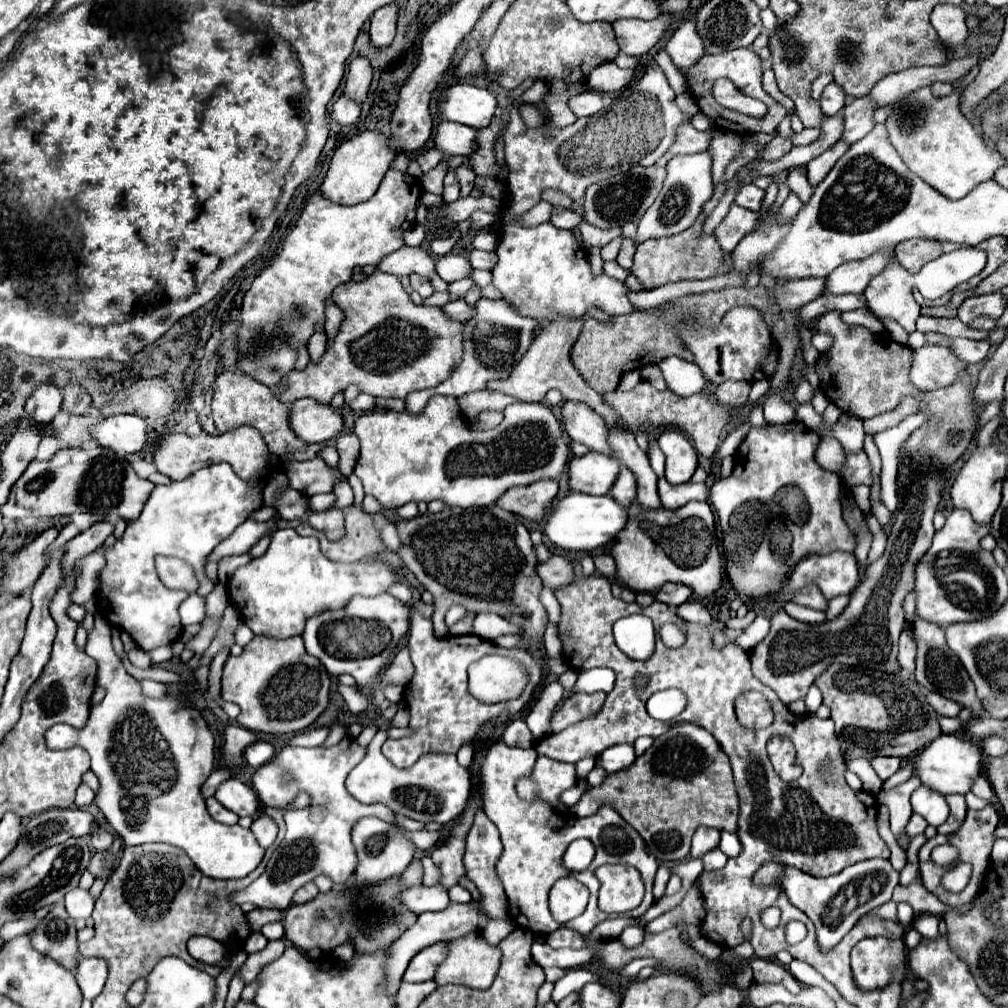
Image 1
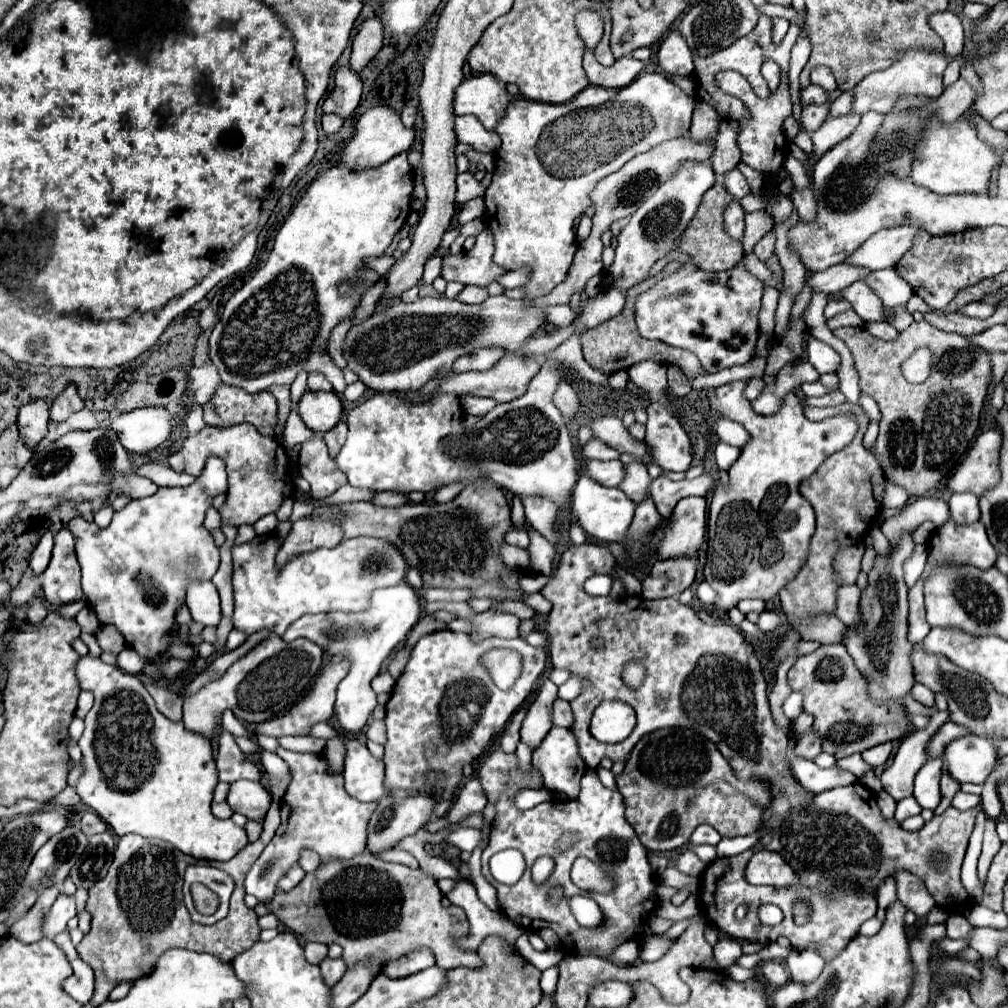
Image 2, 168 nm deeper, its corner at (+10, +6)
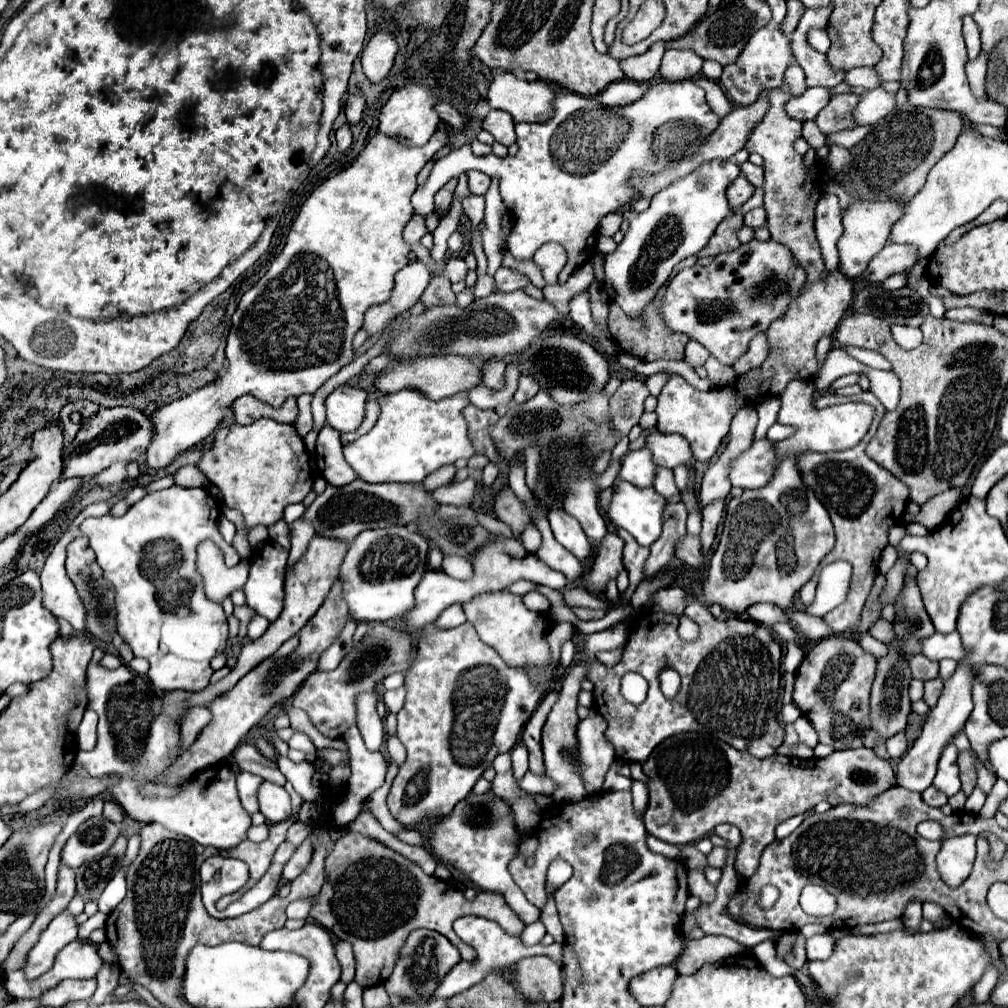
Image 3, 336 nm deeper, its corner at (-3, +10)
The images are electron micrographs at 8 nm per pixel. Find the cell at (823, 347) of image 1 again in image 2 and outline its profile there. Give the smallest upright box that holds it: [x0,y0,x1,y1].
[826,310,864,330]

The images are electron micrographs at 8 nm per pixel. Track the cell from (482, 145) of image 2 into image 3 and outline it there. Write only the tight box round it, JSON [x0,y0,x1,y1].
[483,110,515,146]

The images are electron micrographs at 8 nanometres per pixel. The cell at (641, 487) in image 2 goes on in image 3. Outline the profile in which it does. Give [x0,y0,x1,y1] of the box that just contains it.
[653,468,681,502]

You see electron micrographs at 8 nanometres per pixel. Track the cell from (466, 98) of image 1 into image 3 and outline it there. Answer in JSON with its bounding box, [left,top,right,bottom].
[489,72,555,122]

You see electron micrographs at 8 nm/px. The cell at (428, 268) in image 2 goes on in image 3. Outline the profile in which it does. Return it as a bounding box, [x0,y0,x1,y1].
[445,258,469,282]

